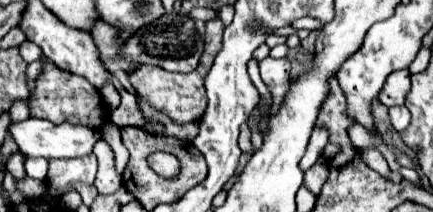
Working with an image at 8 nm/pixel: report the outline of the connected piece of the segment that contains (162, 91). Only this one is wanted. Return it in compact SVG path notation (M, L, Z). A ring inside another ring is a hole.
M222 20L206 22L206 50L202 54L200 66L190 74L174 74L166 72L158 66L140 66L134 74L130 74L130 80L136 88L138 98L150 102L154 108L168 114L176 124L188 124L198 122L204 116L206 110L206 96L204 96L204 76L208 74L208 68L212 68L212 60L216 58L216 52L220 52L220 36L222 36Z

